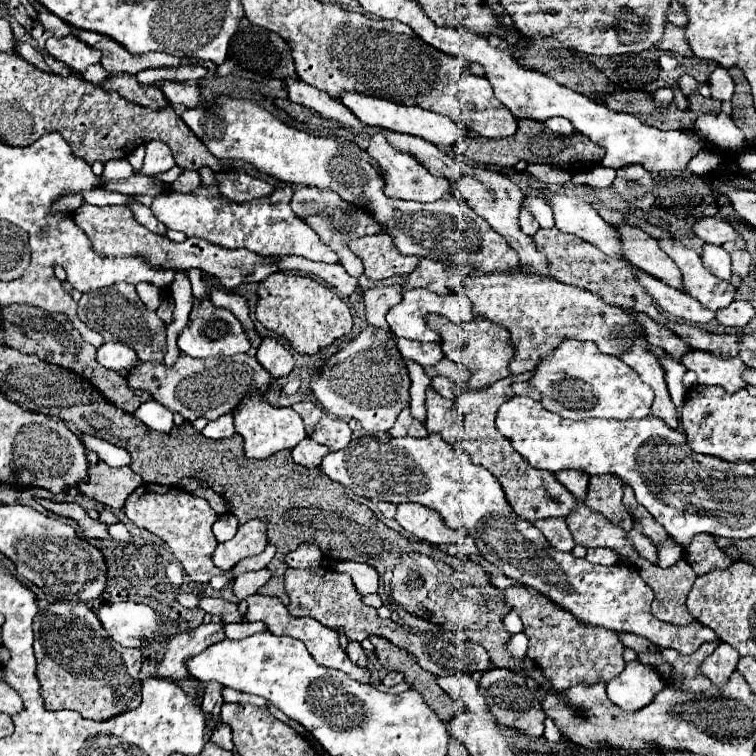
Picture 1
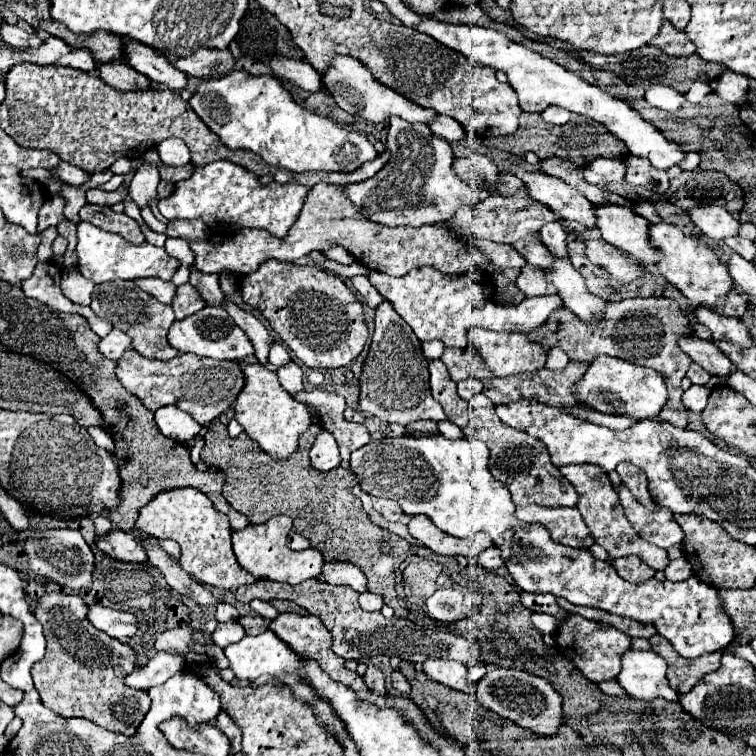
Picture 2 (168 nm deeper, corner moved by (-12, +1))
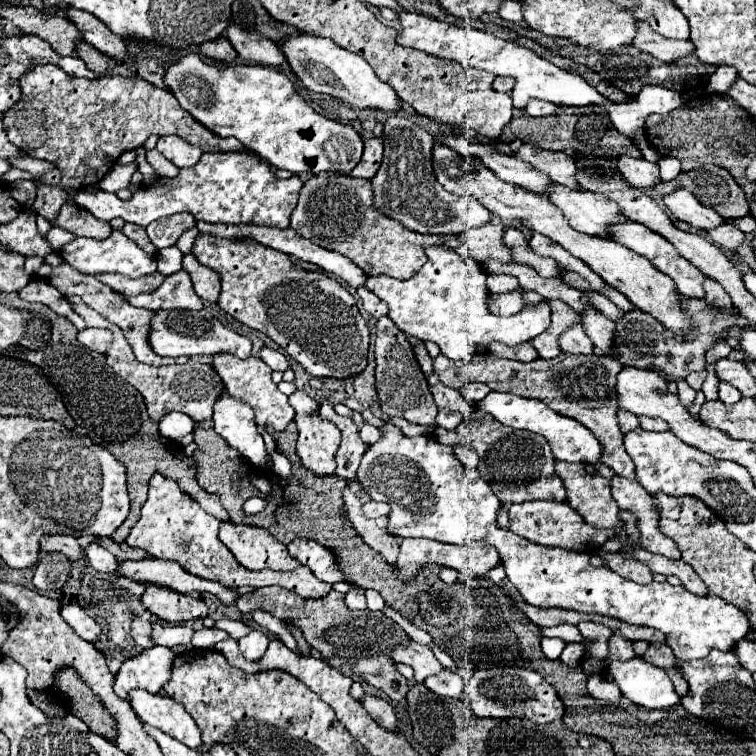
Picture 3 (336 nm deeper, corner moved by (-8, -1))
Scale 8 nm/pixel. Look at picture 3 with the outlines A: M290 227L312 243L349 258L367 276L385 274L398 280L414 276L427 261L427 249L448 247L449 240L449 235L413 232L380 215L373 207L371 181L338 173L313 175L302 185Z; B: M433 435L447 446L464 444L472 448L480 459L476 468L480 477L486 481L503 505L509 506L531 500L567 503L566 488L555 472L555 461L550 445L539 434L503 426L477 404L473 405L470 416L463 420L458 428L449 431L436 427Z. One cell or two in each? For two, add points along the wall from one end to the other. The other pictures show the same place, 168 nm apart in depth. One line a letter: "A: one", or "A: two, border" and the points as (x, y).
A: one
B: one

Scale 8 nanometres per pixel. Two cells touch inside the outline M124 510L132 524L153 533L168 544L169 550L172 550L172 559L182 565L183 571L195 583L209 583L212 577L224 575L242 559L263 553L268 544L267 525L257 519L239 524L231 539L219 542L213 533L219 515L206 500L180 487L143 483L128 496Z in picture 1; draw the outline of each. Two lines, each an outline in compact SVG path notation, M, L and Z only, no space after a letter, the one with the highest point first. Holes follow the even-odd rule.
M143 483L128 496L124 510L132 524L168 544L172 559L182 565L183 571L195 583L209 583L212 577L225 574L212 561L212 554L219 542L213 533L213 526L219 515L206 500L180 487Z
M249 520L239 524L235 535L218 546L212 554L212 561L218 569L232 570L242 559L257 556L267 547L267 525L262 520Z

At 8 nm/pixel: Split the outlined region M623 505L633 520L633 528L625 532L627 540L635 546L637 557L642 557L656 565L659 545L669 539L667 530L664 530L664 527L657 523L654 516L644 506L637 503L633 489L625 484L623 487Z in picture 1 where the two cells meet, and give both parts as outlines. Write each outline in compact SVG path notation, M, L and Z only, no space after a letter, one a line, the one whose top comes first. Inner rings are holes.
M625 484L623 487L623 505L632 517L633 529L637 529L647 539L650 539L656 548L659 548L660 544L669 539L667 530L664 530L664 527L657 523L654 516L644 506L637 503L633 489Z
M633 528L630 529L630 531L625 532L625 536L631 545L635 546L637 550L637 557L642 557L654 565L658 563L658 548L652 544L652 541L650 541L650 539L647 539L647 537L640 533L640 531Z

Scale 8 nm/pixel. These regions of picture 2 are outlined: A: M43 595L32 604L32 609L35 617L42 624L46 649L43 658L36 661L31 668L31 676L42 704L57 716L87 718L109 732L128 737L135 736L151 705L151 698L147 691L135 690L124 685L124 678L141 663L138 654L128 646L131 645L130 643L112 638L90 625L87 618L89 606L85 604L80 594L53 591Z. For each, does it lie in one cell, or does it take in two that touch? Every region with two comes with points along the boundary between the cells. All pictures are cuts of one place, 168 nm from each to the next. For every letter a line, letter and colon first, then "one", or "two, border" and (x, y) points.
A: one

